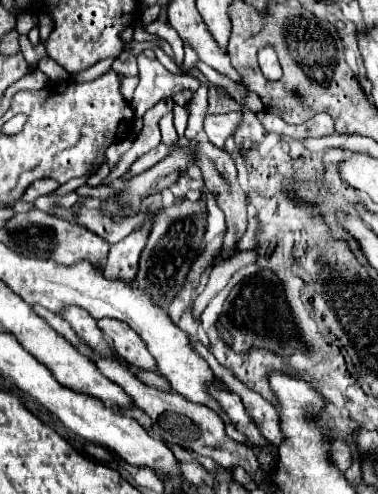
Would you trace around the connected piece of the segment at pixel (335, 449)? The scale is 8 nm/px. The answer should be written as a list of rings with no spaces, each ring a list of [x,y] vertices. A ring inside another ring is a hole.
[[[334,441],[330,445],[330,455],[340,471],[346,471],[352,465],[352,451],[346,441]]]

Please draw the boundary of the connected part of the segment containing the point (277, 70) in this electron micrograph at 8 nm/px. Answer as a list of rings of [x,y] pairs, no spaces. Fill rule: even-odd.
[[[264,47],[258,51],[258,63],[262,67],[264,77],[268,77],[270,81],[278,81],[282,77],[282,67],[280,67],[278,57],[272,47]]]

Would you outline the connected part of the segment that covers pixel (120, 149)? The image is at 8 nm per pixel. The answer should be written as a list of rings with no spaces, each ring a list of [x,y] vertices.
[[[118,141],[118,143],[110,145],[110,149],[106,149],[106,163],[110,165],[110,169],[116,167],[118,159],[126,153],[126,147],[130,147],[130,141]]]

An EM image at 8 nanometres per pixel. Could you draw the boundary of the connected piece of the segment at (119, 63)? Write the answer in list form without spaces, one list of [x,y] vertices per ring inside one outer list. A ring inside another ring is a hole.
[[[128,51],[122,53],[122,57],[114,59],[112,63],[112,69],[116,73],[122,73],[122,75],[138,75],[138,65],[136,65],[136,57]]]

